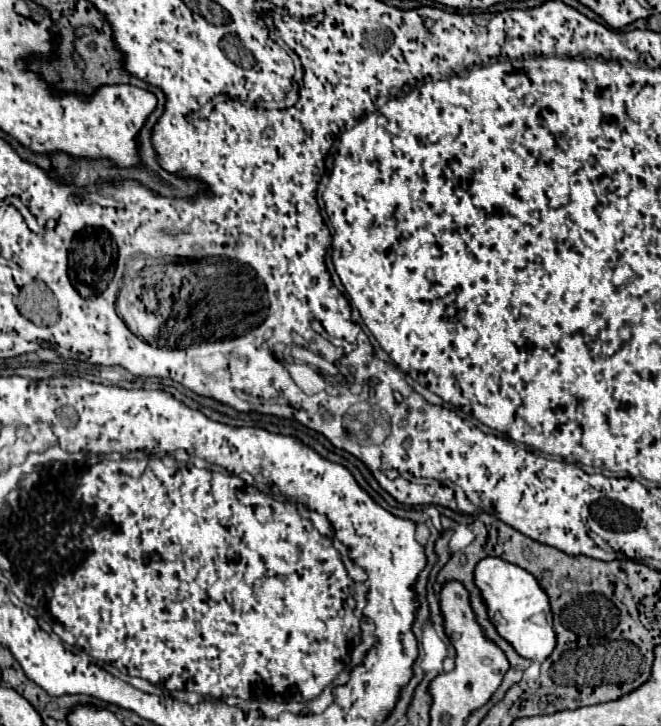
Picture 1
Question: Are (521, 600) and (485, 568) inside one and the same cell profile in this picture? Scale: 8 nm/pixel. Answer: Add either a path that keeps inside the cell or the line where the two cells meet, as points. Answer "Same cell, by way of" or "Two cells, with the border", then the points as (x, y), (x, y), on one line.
Same cell, by way of (517, 607)

